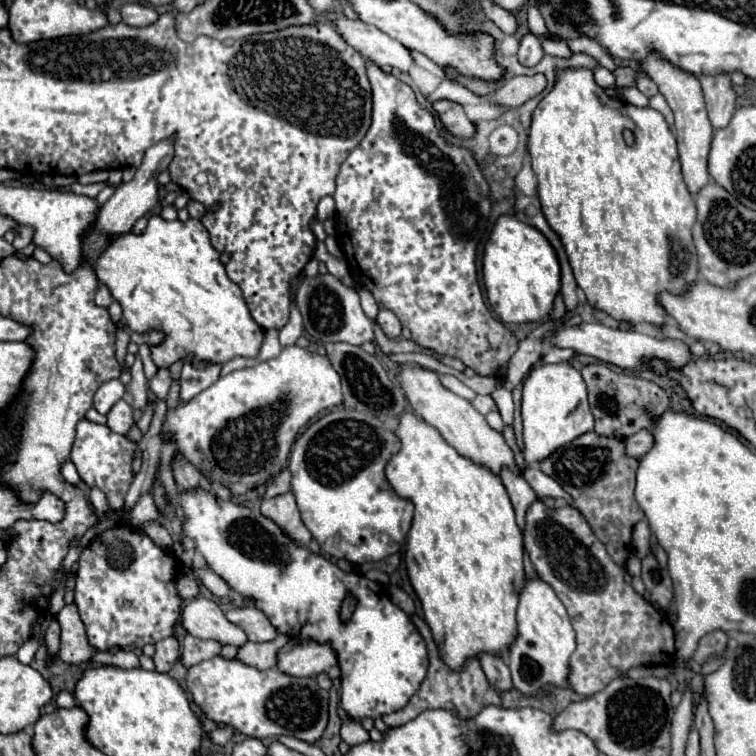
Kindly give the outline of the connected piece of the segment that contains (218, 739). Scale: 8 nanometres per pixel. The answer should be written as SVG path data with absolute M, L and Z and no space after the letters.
M222 726L222 728L214 730L214 732L210 732L210 738L212 738L214 744L226 744L234 736L234 732L236 730L232 726Z

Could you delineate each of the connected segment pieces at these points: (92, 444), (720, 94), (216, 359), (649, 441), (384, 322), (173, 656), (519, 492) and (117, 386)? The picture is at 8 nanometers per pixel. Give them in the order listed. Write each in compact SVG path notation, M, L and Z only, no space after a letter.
M86 418L78 422L78 432L76 432L76 440L74 440L70 458L76 466L82 482L86 482L90 488L98 488L106 494L110 510L118 512L124 506L124 498L126 498L128 488L134 480L132 460L134 460L136 446L138 446L138 442L126 438L124 434L112 432L104 424L96 424L96 422L90 422Z
M728 74L700 76L700 84L702 84L706 110L712 126L714 128L728 126L736 106L736 94L730 84L730 76Z
M162 216L148 218L148 228L144 234L134 236L130 232L112 238L112 244L96 262L96 274L100 284L108 284L114 300L120 302L124 322L132 332L164 332L164 340L150 346L152 360L158 368L170 368L174 362L186 360L190 360L194 368L206 368L206 364L226 364L234 356L254 358L262 348L264 330L250 316L242 290L226 276L220 254L210 244L208 230L198 218L188 218L186 222L166 222Z
M640 430L626 438L626 450L634 458L648 454L652 448L654 448L654 432L652 430Z
M380 310L380 314L378 314L378 324L382 326L384 334L386 334L390 340L400 340L400 336L402 336L402 326L400 326L398 318L396 318L390 310Z
M174 636L164 638L156 644L156 654L154 654L154 664L158 672L170 672L170 668L178 662L180 658L180 644Z
M504 468L500 478L502 478L504 488L512 500L514 510L516 510L516 522L520 528L524 528L524 516L526 516L530 504L536 500L536 496L534 496L532 488L528 486L528 482L520 474L514 474L512 470Z
M120 380L104 382L94 394L94 408L100 414L108 414L108 410L124 396L124 384Z

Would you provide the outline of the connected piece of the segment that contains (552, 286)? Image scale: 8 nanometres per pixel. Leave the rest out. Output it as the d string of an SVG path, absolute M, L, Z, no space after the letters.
M514 216L498 218L484 252L484 284L488 302L506 324L544 320L560 292L560 262L550 242Z

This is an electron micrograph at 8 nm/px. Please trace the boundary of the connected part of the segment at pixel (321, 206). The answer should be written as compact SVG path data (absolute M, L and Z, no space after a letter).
M326 196L326 198L322 198L318 202L318 212L316 214L318 214L320 222L324 222L326 218L330 218L334 214L334 200L332 200L332 196Z

